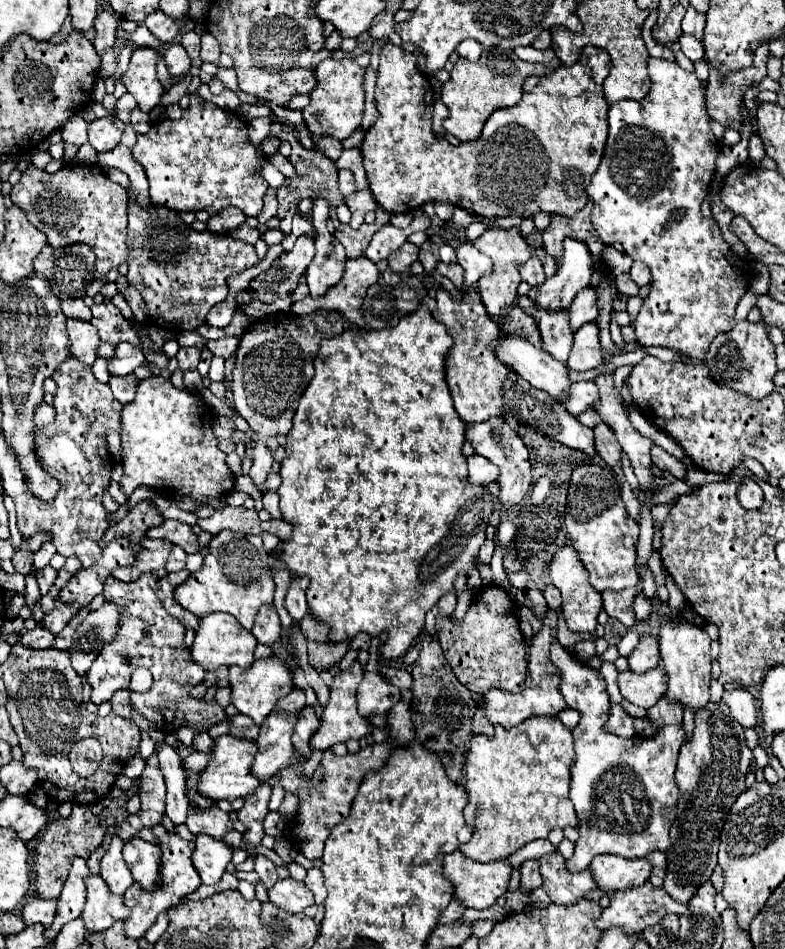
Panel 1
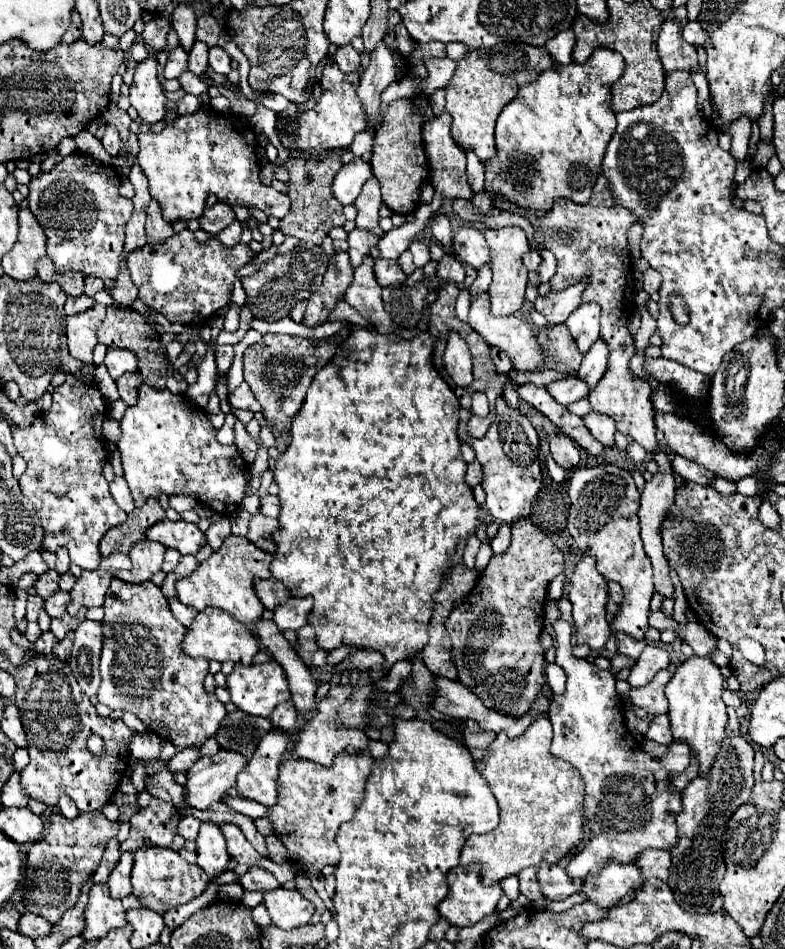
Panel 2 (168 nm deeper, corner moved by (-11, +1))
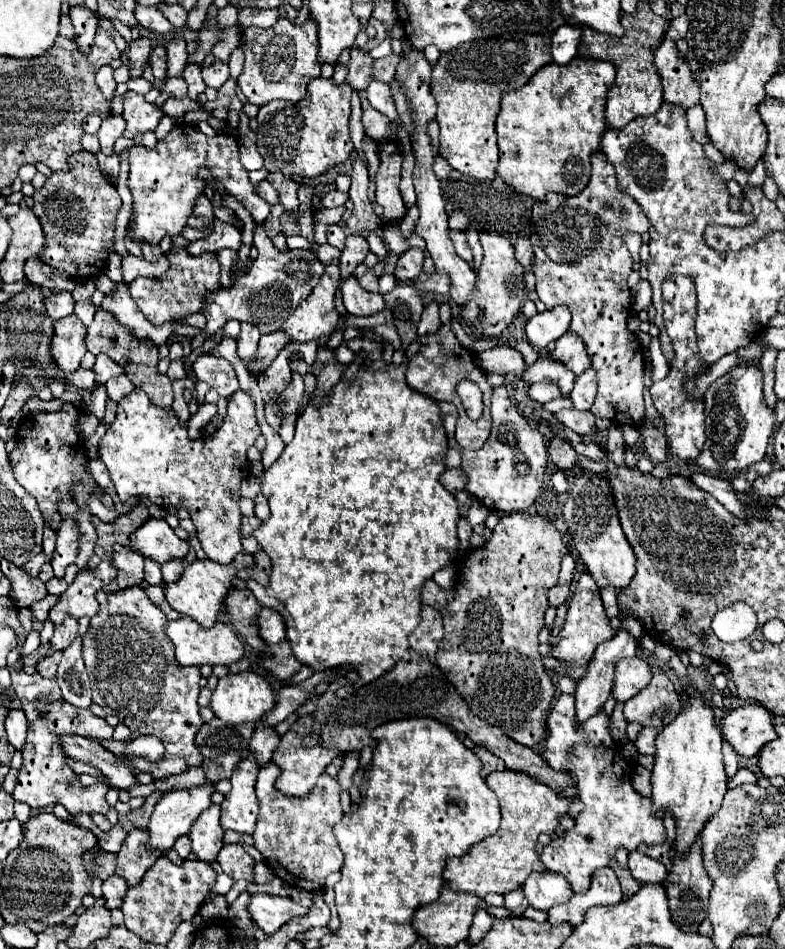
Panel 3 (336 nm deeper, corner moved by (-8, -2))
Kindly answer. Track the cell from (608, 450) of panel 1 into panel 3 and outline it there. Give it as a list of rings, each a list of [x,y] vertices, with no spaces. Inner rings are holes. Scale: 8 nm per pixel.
[[[561,409],[555,413],[555,419],[573,429],[579,435],[591,435],[595,431],[595,415],[591,411],[577,411],[577,409]]]

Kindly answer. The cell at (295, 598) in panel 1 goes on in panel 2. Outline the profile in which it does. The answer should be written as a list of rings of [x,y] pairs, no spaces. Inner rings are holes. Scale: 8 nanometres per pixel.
[[[310,596],[306,598],[290,598],[288,604],[282,604],[274,610],[274,622],[280,628],[280,632],[284,630],[298,630],[308,622],[308,614],[312,612],[314,600]]]

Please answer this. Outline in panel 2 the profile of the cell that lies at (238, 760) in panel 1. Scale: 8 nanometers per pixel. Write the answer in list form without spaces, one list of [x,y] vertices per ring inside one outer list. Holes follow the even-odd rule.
[[[218,750],[214,756],[198,758],[198,762],[188,770],[188,782],[184,784],[186,804],[206,810],[236,784],[236,776],[246,764],[246,756],[228,750]]]

